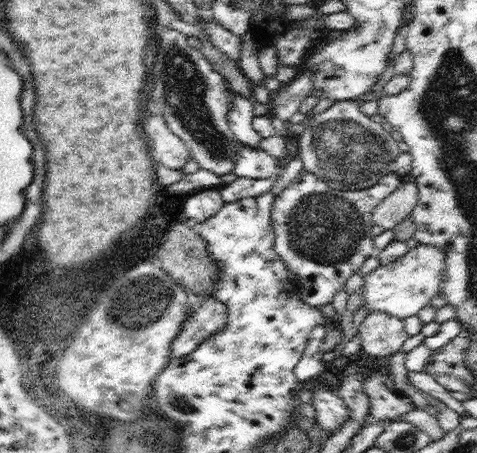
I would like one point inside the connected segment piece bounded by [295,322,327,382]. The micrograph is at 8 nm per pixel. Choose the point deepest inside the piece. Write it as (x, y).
(310, 365)

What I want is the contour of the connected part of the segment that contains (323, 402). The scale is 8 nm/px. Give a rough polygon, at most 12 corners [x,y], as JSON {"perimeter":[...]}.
{"perimeter":[[321,382],[313,384],[311,406],[325,434],[349,418],[345,402]]}

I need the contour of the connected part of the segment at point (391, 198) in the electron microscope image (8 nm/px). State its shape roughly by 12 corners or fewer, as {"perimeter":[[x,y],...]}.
{"perimeter":[[417,184],[401,186],[379,200],[373,226],[393,230],[411,216],[419,200]]}

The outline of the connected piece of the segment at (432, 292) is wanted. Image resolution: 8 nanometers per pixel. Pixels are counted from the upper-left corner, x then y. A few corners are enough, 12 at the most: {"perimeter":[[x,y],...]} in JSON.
{"perimeter":[[411,248],[363,276],[367,314],[415,316],[443,280],[445,256]]}

